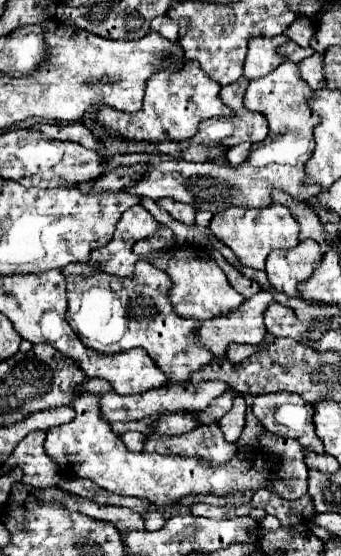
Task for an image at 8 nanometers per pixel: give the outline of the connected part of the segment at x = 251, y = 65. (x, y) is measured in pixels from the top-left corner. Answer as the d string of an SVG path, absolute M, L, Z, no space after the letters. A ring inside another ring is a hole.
M279 34L273 38L249 38L243 76L247 76L247 78L267 76L279 64L283 64L285 58L277 54L277 48L285 42L289 42L289 38L285 34Z

